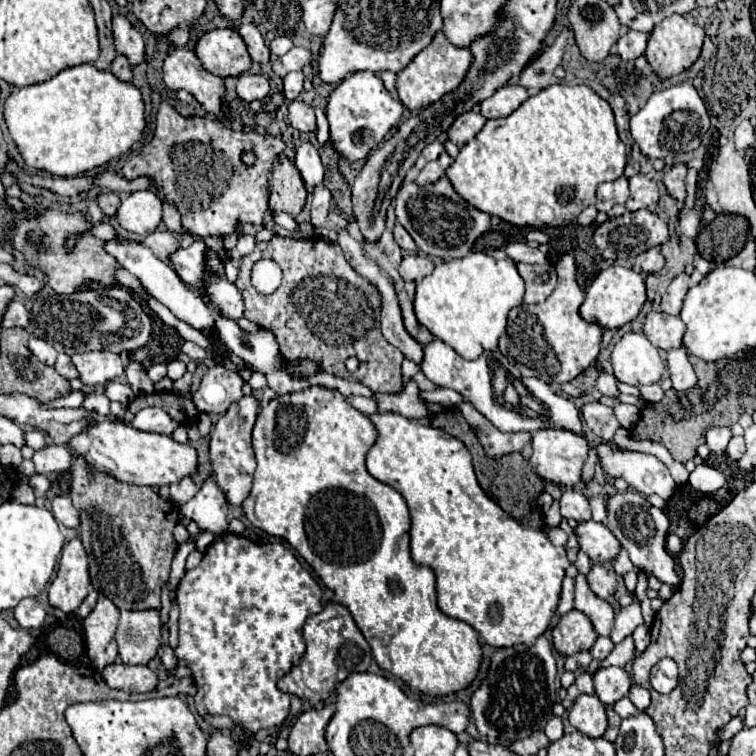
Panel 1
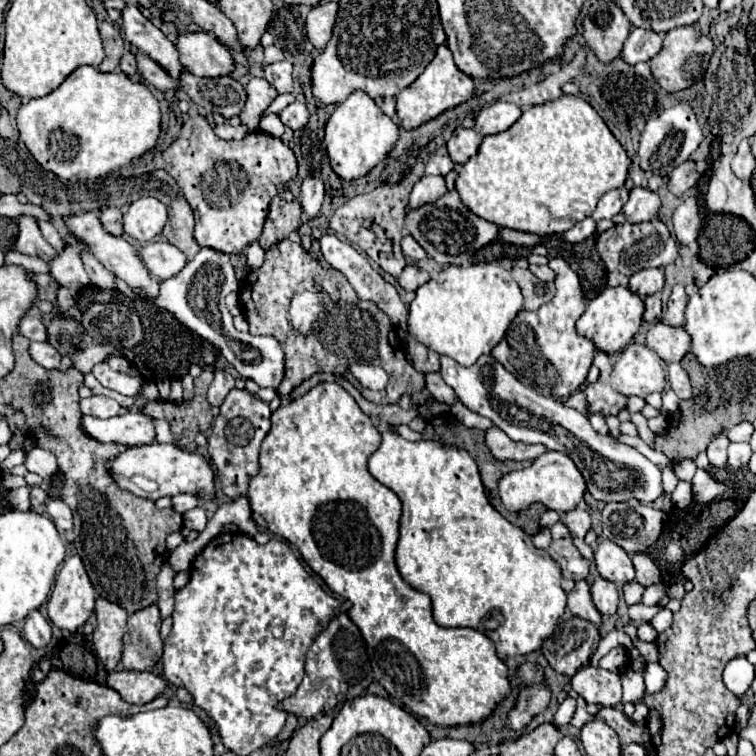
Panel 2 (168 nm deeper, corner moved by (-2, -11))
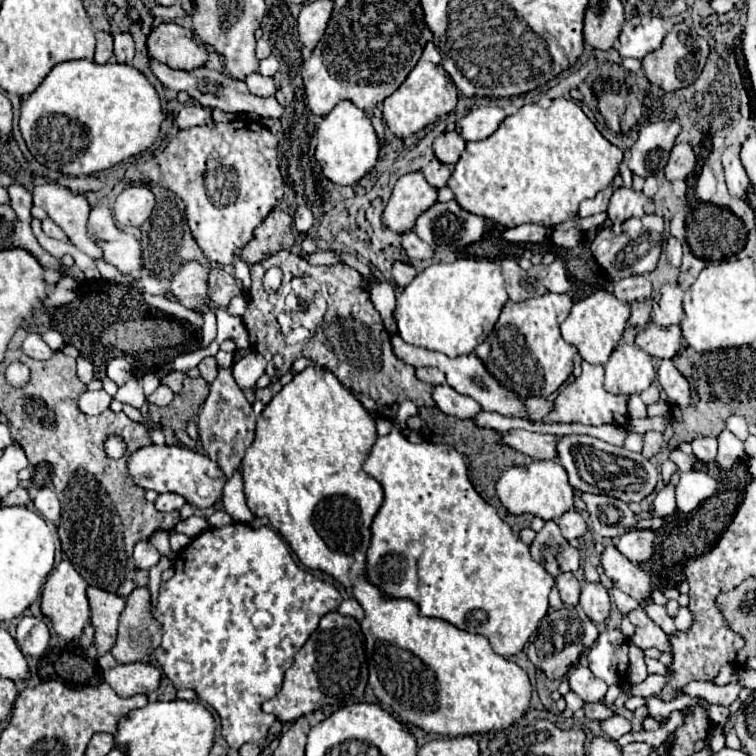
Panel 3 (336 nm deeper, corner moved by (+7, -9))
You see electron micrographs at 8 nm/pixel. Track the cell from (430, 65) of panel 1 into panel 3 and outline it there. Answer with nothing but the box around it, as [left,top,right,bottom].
[382,43,458,137]

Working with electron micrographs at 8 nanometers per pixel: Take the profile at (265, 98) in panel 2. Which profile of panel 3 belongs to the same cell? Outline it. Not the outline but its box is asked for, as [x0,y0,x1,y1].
[244,73,276,97]

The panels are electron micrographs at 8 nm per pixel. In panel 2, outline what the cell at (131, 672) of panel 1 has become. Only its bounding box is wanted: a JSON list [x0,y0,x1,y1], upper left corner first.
[107,671,167,705]

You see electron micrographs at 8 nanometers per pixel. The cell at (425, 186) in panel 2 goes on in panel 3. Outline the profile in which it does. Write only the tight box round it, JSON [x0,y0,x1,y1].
[382,171,436,233]

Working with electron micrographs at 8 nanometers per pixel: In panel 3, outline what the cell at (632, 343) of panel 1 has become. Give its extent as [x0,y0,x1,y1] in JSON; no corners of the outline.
[604,345,656,395]

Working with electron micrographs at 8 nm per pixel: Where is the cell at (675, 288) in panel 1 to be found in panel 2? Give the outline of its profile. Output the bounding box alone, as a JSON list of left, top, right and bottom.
[661,285,687,327]

